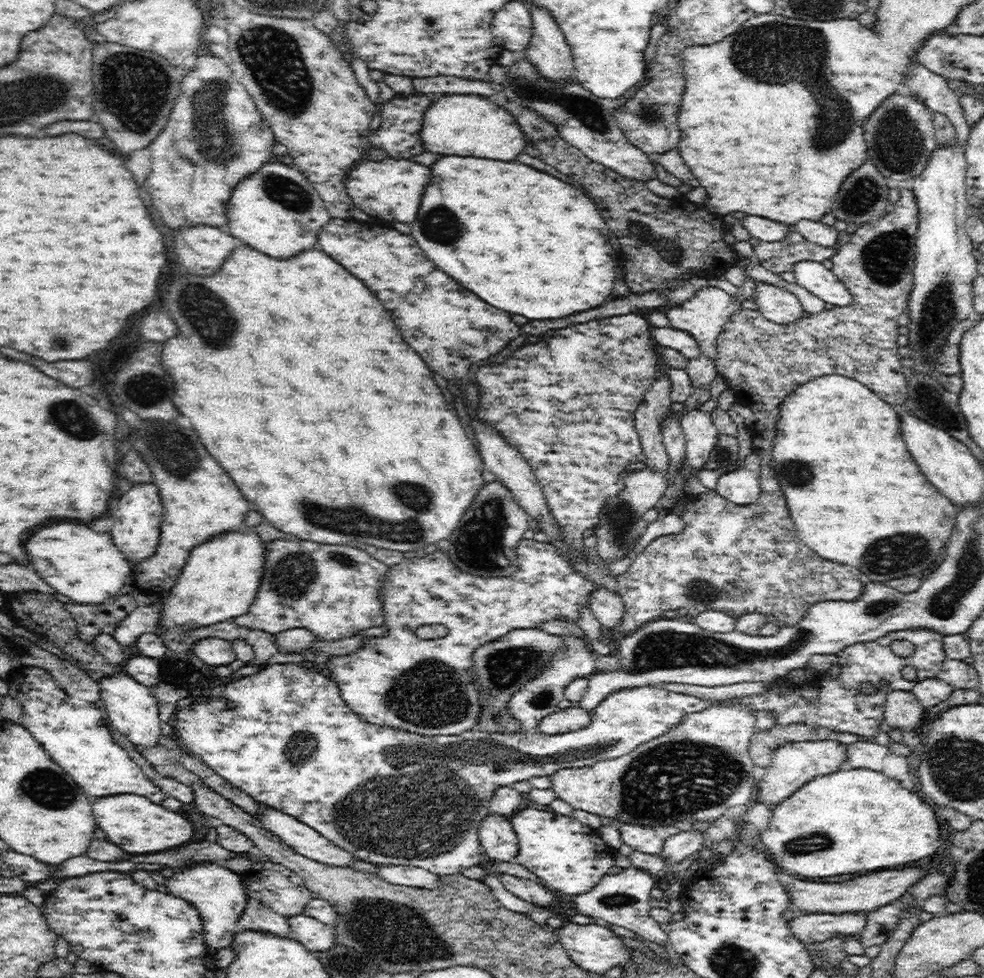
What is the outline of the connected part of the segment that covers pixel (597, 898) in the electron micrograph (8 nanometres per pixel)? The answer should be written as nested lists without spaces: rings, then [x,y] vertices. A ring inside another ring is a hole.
[[[630,866],[622,868],[617,874],[608,874],[596,888],[592,888],[586,894],[573,896],[576,910],[586,916],[602,918],[614,926],[623,926],[635,932],[637,936],[643,937],[646,941],[656,942],[658,945],[670,944],[668,933],[661,927],[660,923],[651,918],[650,909],[652,908],[650,890],[657,886],[657,880],[651,874],[641,868]]]

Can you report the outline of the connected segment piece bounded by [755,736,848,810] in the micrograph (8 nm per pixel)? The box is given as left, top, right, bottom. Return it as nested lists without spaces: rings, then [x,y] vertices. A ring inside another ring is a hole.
[[[833,736],[826,740],[787,742],[779,746],[772,755],[766,774],[758,782],[755,801],[765,804],[772,810],[776,804],[792,796],[796,790],[816,776],[828,775],[840,770],[847,760],[847,748],[848,745],[836,741]]]

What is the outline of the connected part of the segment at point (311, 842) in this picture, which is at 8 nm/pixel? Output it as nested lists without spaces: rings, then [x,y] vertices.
[[[259,804],[260,822],[282,842],[292,847],[298,854],[306,855],[316,862],[330,866],[350,866],[356,858],[331,840],[322,836],[316,829],[301,823],[280,809]]]

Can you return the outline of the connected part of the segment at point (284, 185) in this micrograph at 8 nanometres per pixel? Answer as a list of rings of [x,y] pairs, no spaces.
[[[278,158],[268,161],[250,178],[242,180],[232,191],[226,207],[225,229],[240,243],[278,259],[312,250],[318,233],[331,219],[310,181],[294,166],[284,164]]]

